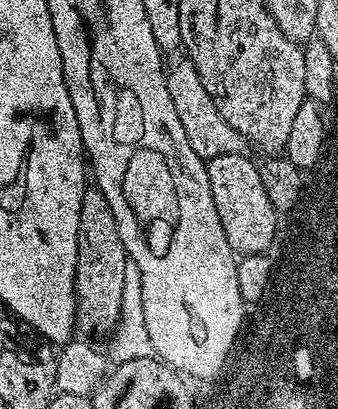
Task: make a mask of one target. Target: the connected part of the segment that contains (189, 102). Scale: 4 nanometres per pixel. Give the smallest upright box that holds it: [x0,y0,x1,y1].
[166,58,250,162]

